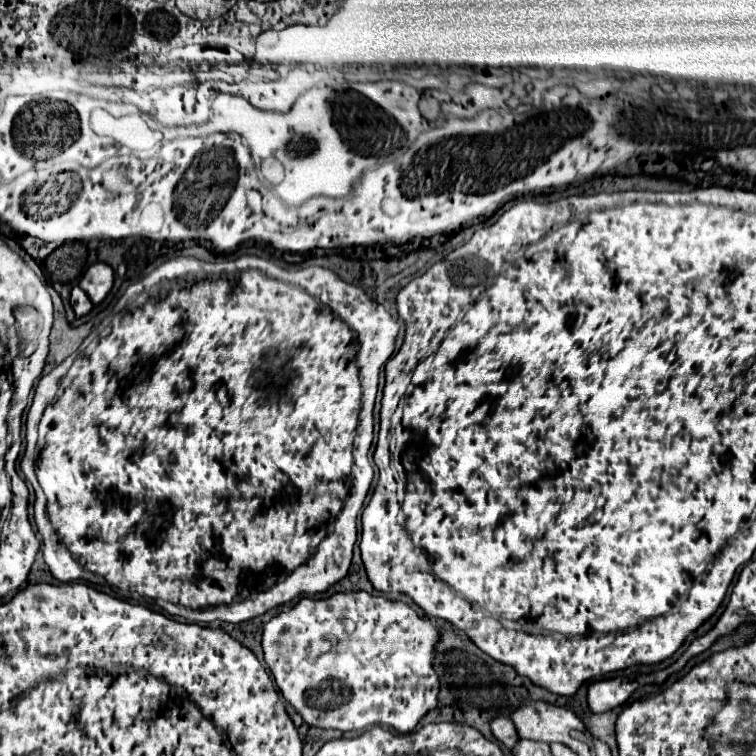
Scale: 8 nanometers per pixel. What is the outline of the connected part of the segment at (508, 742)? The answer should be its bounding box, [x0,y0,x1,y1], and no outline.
[489,716,519,748]

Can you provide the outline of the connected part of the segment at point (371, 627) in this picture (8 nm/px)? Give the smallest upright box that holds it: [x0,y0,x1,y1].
[263,592,439,734]

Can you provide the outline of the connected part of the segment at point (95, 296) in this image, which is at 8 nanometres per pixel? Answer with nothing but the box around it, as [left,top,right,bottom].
[79,262,113,304]

